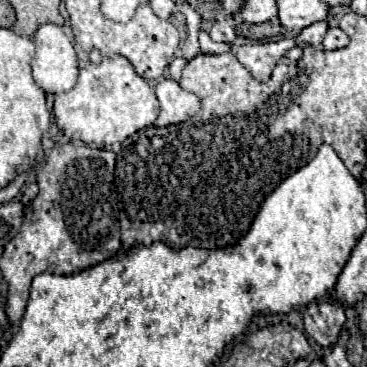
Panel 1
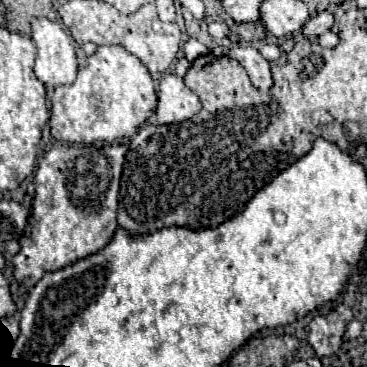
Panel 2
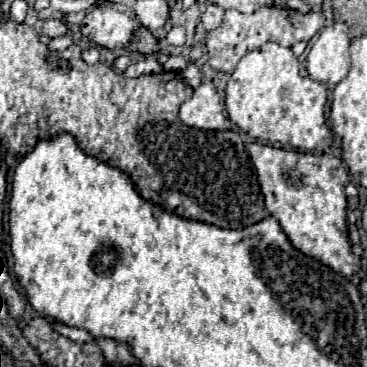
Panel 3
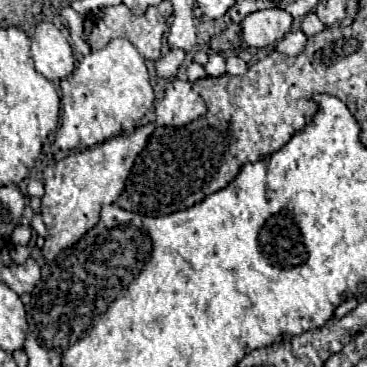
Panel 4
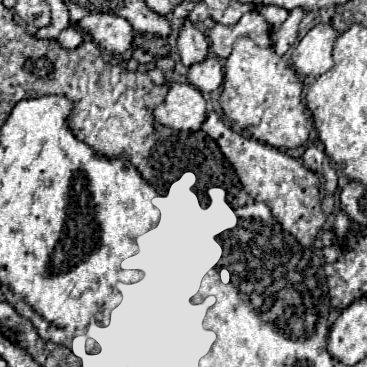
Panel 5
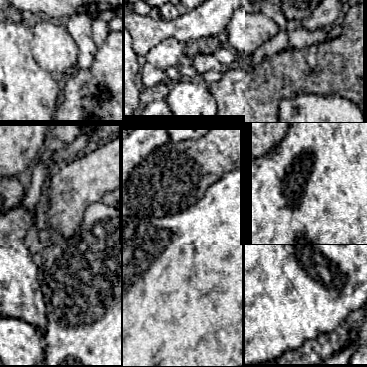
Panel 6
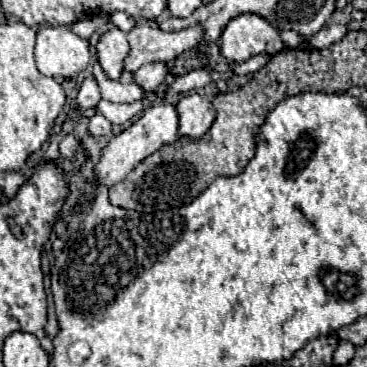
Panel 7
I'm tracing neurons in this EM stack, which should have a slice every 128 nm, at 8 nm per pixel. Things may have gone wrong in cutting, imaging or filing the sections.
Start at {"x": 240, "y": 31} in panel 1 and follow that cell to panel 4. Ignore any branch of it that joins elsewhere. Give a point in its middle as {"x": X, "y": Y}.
{"x": 231, "y": 39}

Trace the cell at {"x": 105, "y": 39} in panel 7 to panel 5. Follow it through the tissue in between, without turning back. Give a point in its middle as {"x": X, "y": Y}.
{"x": 261, "y": 96}

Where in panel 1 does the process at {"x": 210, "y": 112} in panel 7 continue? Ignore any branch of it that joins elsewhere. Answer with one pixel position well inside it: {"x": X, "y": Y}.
{"x": 176, "y": 106}

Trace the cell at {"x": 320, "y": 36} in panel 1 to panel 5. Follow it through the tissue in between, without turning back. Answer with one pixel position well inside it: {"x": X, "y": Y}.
{"x": 28, "y": 5}

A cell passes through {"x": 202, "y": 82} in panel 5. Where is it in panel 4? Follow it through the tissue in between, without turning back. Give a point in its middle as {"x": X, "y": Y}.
{"x": 166, "y": 68}

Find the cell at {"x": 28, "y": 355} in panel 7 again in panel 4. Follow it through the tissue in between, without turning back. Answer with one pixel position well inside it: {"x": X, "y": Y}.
{"x": 0, "y": 314}

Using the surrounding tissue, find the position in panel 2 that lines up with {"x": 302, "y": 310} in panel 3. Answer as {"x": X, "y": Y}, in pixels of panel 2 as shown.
{"x": 85, "y": 306}

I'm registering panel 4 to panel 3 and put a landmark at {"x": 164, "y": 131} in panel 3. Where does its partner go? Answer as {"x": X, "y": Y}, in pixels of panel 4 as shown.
{"x": 218, "y": 123}

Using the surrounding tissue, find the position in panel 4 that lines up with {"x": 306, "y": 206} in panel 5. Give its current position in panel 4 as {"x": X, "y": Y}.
{"x": 60, "y": 206}

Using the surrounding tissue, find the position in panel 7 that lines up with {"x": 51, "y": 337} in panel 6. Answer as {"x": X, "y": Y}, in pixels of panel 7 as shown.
{"x": 53, "y": 340}

